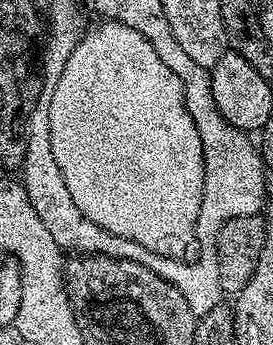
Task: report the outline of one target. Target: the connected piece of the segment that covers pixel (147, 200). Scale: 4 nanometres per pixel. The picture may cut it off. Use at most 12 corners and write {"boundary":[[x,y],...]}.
{"boundary":[[83,34],[48,108],[88,221],[182,257],[204,197],[180,77]]}

